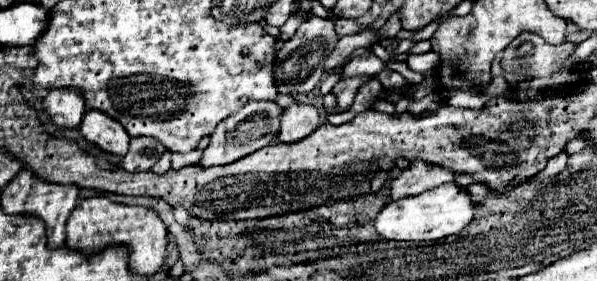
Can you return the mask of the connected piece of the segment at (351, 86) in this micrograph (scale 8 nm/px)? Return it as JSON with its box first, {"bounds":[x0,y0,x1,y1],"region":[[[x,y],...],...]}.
{"bounds":[333,76,371,112],"region":[[[353,76],[353,78],[341,78],[335,86],[333,86],[333,94],[337,98],[337,112],[345,112],[351,108],[355,94],[359,90],[361,84],[365,84],[371,76]]]}

